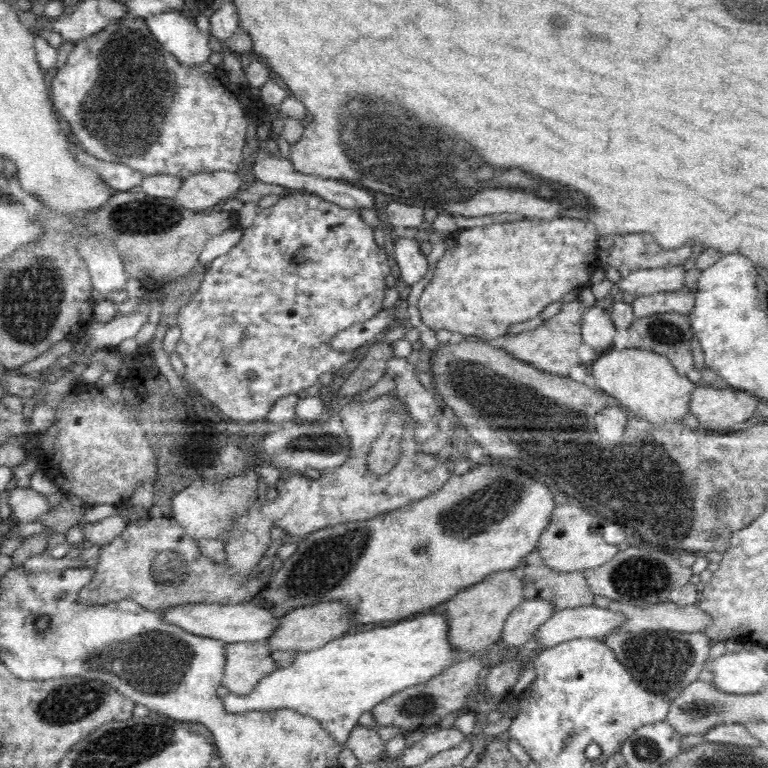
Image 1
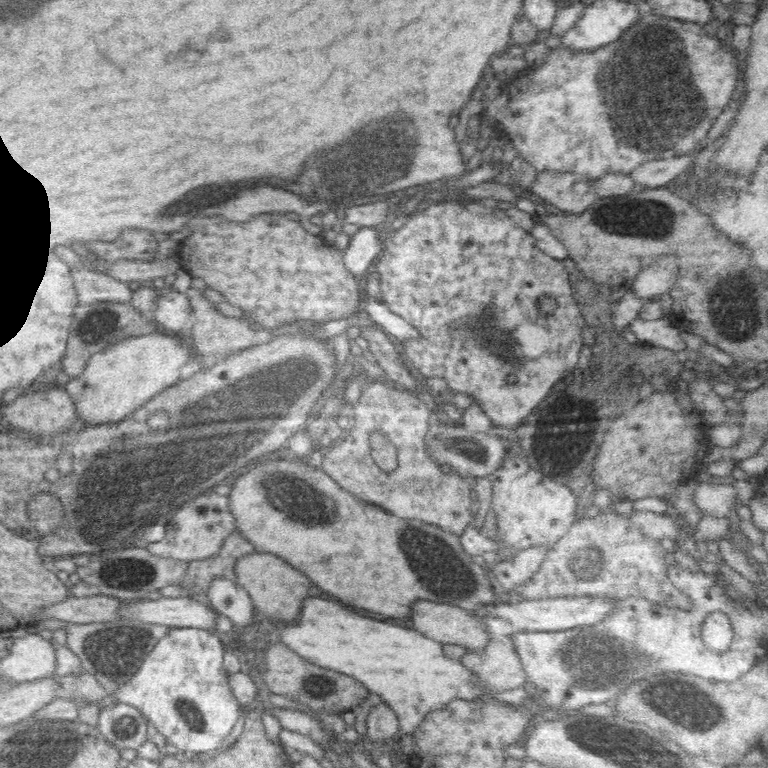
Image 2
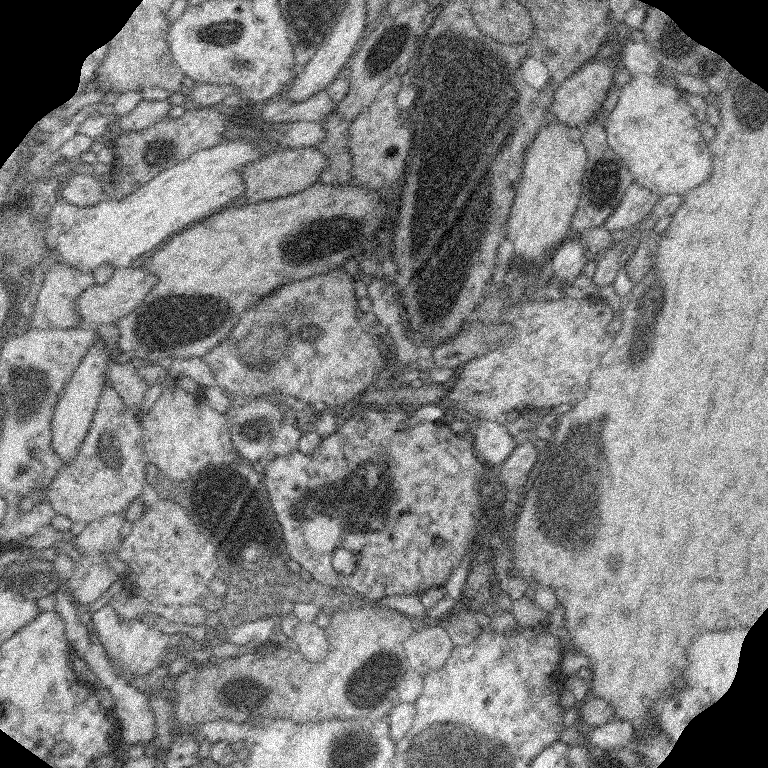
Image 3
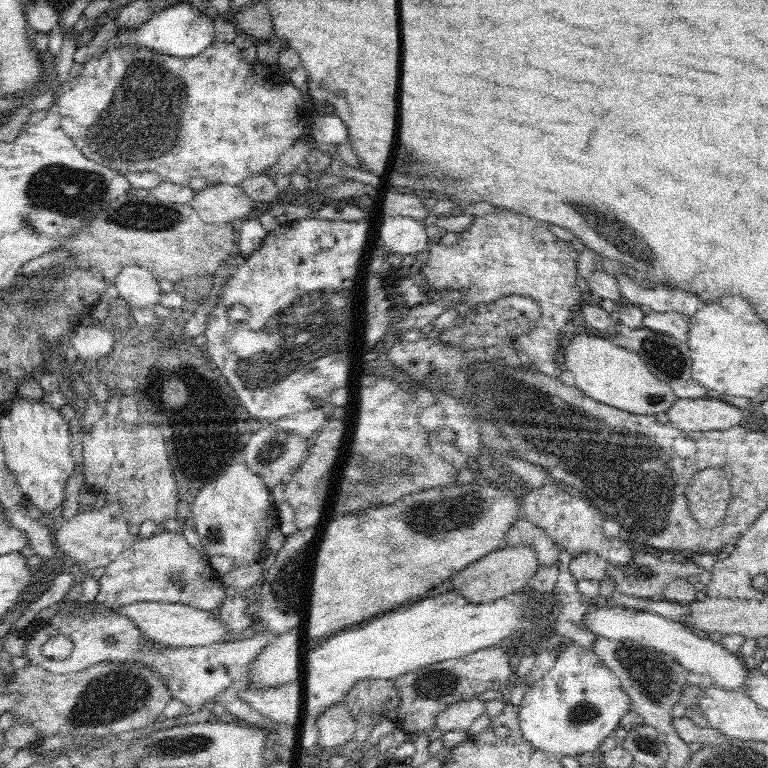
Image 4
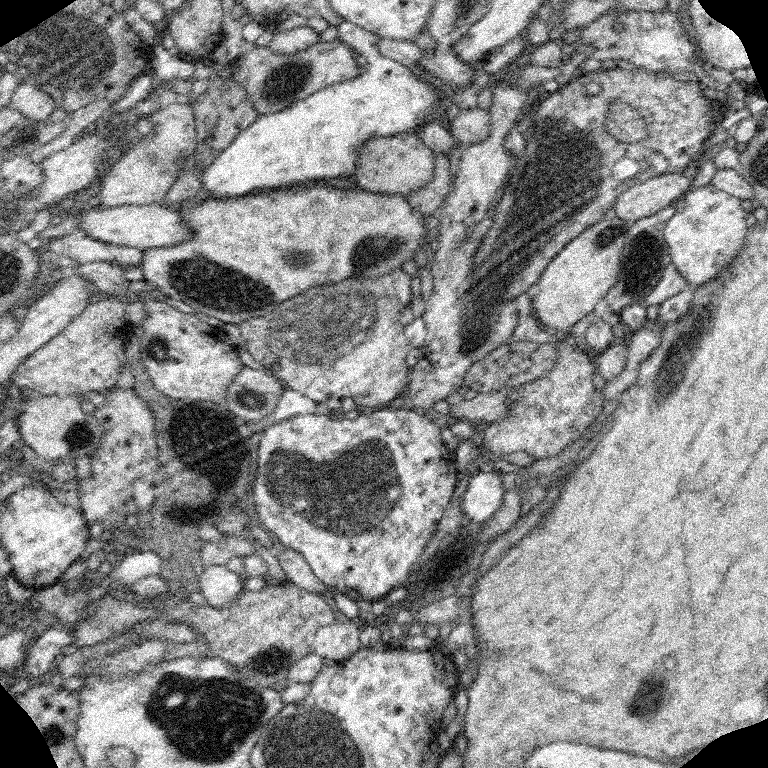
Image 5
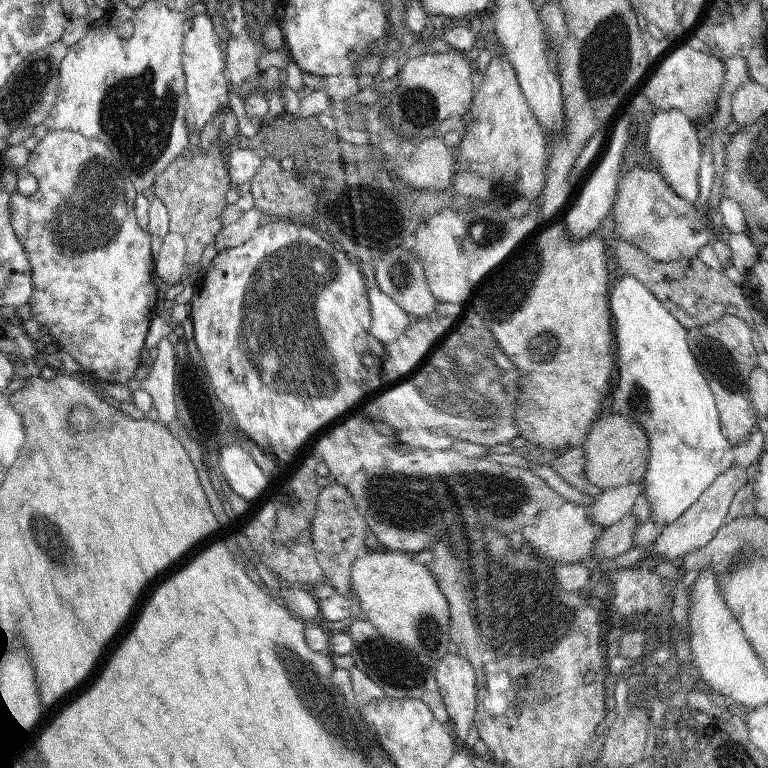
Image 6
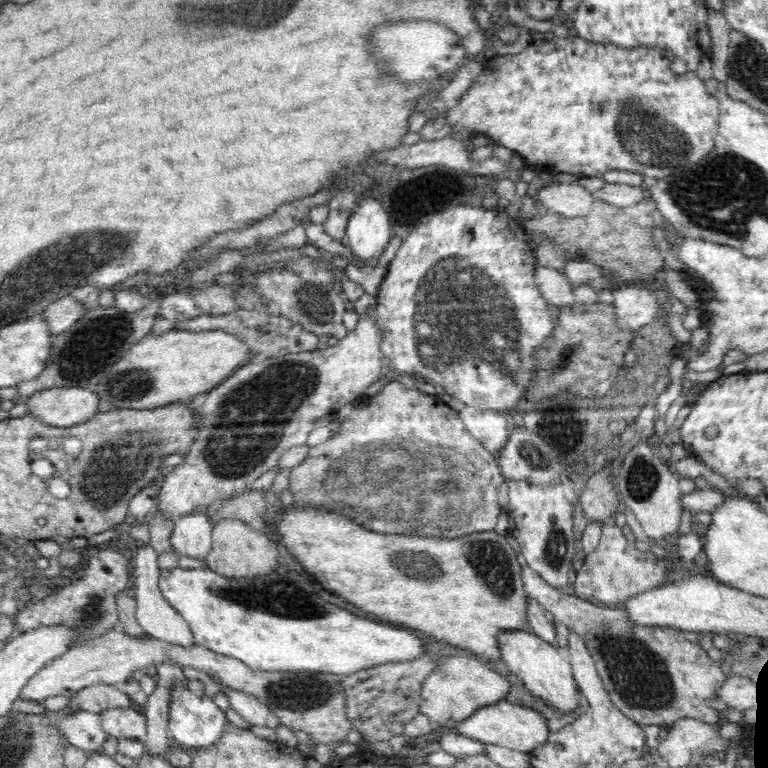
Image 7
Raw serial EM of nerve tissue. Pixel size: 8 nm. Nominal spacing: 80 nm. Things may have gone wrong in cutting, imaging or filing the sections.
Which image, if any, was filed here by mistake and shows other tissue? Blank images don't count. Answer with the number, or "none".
none

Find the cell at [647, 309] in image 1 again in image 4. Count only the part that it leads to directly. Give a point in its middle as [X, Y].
[675, 325]

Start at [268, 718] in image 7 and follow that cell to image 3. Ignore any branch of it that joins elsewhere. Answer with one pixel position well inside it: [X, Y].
[145, 114]

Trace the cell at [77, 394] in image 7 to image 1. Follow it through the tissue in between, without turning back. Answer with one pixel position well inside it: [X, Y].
[716, 408]

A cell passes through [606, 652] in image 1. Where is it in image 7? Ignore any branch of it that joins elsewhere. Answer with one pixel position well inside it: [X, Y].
[194, 720]

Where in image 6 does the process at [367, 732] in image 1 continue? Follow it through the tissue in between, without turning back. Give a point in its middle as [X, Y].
[667, 227]

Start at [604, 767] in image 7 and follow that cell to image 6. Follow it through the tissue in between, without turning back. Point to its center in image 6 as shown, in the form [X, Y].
[669, 75]

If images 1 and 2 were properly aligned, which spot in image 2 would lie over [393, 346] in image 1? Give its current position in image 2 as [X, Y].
[378, 342]

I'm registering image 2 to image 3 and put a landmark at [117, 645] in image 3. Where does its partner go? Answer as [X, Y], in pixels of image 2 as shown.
[741, 441]

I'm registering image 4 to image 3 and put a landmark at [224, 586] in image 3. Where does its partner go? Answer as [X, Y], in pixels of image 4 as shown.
[132, 396]

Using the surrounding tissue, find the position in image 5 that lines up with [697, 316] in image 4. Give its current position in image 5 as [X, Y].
[690, 285]

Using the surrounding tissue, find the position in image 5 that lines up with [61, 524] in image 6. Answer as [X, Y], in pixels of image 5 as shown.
[637, 680]

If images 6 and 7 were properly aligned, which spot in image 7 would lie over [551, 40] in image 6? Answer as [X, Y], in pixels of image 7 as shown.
[677, 635]

